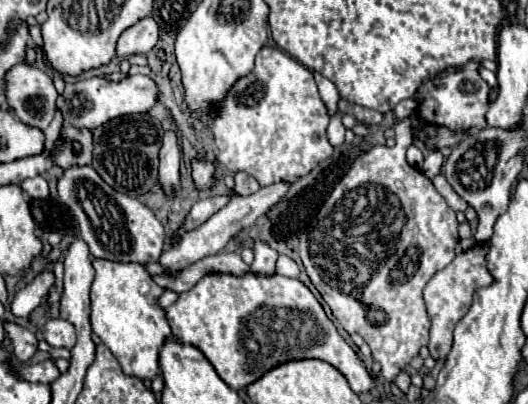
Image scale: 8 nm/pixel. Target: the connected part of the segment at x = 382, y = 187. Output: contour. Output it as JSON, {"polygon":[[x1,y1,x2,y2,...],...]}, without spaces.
{"polygon":[[409,119,395,123,395,141,395,147,379,145,361,153,315,215,311,229,299,237,299,255,311,283,331,307,341,327,365,339,373,359,381,363,381,373,387,381,393,381,419,355,419,349,429,343,431,321,425,309,423,289,437,271,451,263,459,241,455,211,437,193,431,179,405,159,413,141]]}

